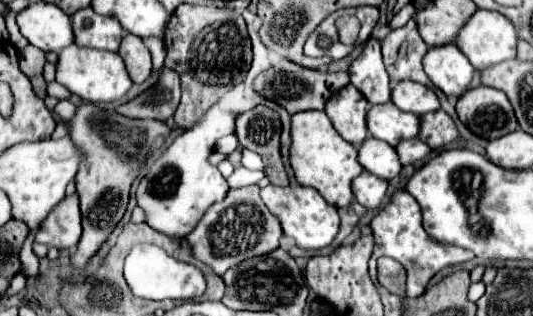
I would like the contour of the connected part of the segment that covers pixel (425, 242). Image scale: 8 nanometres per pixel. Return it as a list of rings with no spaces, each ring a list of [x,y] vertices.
[[[395,191],[391,203],[371,221],[371,229],[373,229],[373,235],[375,235],[375,249],[373,249],[373,255],[371,255],[371,261],[369,261],[369,275],[379,289],[381,287],[377,280],[377,259],[381,255],[387,255],[387,257],[393,257],[395,261],[403,263],[403,267],[407,271],[405,299],[415,299],[415,297],[423,295],[429,279],[437,271],[441,271],[445,267],[451,267],[451,265],[463,265],[463,263],[475,259],[475,255],[467,249],[445,245],[445,243],[439,243],[439,241],[431,239],[421,225],[419,203],[407,191]]]

